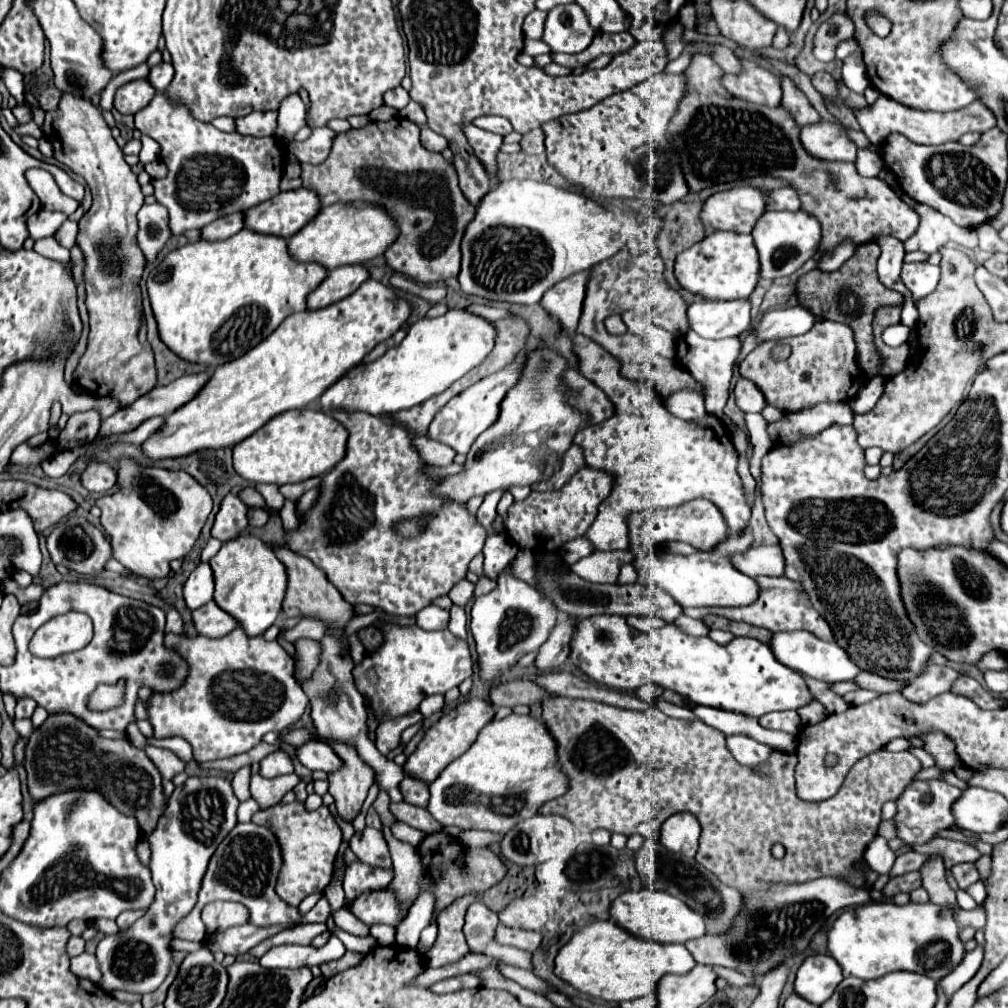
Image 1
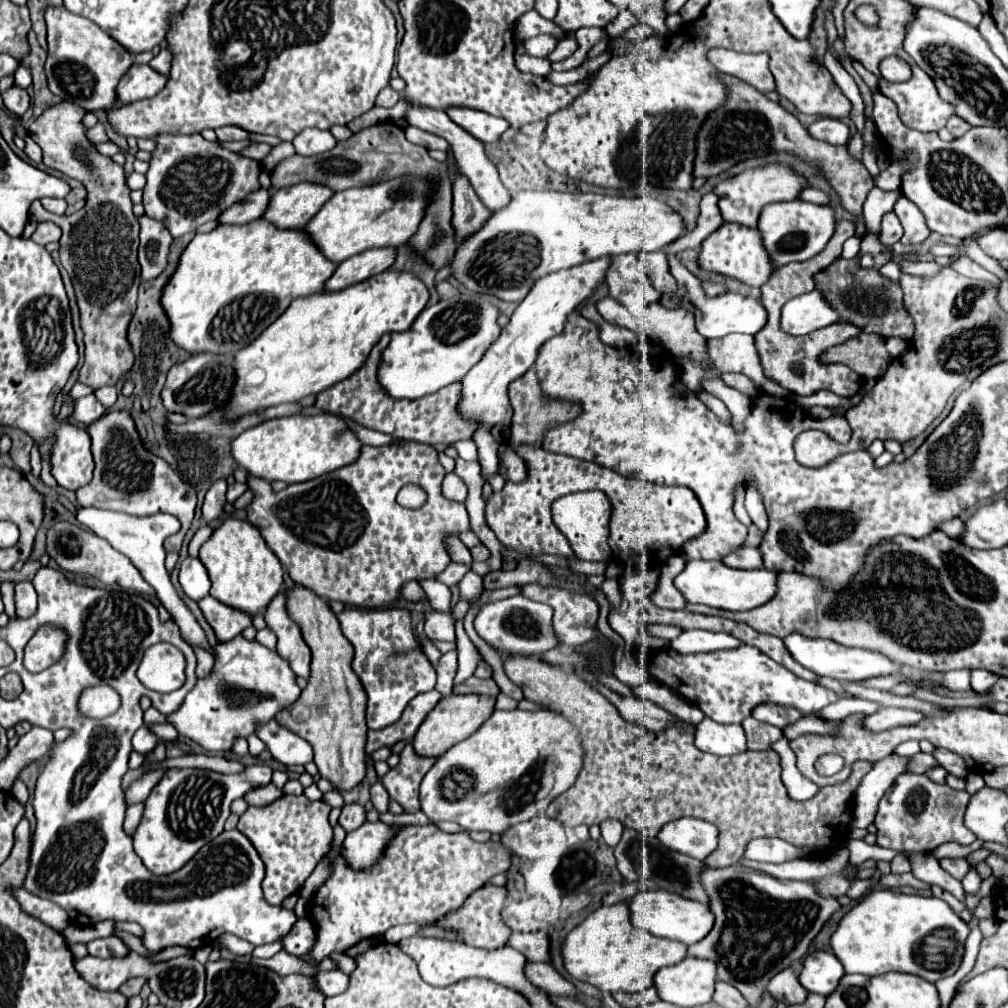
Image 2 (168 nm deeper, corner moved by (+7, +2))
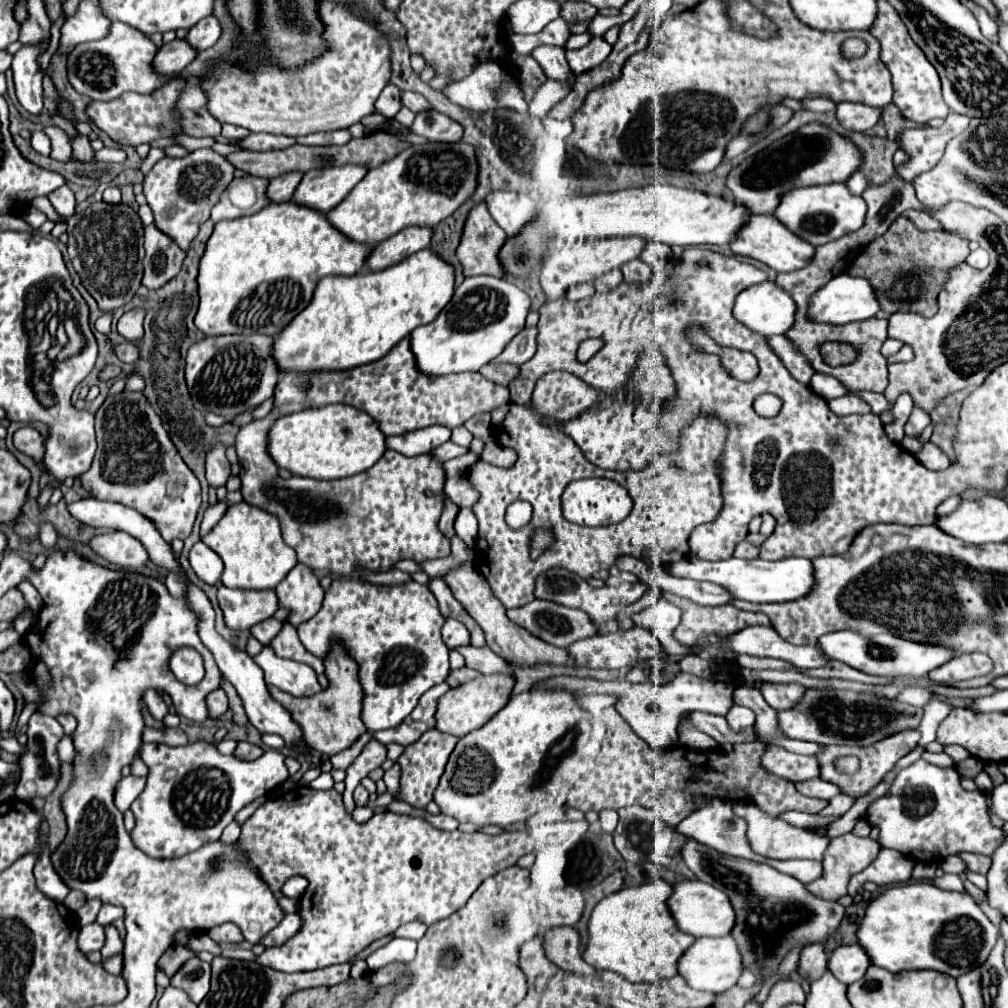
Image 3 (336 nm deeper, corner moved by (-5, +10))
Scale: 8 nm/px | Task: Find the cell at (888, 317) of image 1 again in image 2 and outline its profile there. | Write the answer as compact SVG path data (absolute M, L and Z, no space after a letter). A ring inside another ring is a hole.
M862 334L856 336L842 346L826 350L826 354L820 356L820 362L842 363L854 372L862 374L866 380L878 378L882 370L886 370L886 362L890 364L890 354L884 348L884 338L878 334Z

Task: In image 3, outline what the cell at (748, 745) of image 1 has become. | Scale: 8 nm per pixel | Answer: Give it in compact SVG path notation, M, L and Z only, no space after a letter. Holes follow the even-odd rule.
M734 706L726 714L726 720L728 720L728 726L732 732L742 732L742 730L754 726L754 712L744 706Z

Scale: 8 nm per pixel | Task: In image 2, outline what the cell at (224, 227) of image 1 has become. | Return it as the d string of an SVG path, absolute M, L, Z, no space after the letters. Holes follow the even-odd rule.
M260 188L254 194L250 194L250 198L236 202L234 206L230 206L230 210L222 212L220 224L248 224L252 220L258 220L266 212L268 200L270 200L270 192L266 188Z

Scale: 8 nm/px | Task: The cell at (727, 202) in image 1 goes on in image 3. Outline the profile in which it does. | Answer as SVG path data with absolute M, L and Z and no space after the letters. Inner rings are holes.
M808 124L796 134L780 138L774 148L766 148L752 158L746 158L728 174L728 188L732 190L736 202L746 206L754 214L772 214L778 206L784 188L804 188L820 186L832 182L846 182L860 166L860 150L846 138L838 136L826 126Z

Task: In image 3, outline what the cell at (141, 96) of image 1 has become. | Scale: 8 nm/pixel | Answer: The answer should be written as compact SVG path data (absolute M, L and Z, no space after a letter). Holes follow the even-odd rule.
M172 40L170 44L164 44L158 50L152 66L158 74L164 74L164 76L180 74L196 58L196 54L198 52L192 50L186 40Z

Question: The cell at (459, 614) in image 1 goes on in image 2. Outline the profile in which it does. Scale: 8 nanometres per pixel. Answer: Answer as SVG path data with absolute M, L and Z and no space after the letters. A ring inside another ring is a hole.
M456 652L442 654L442 658L438 660L438 666L436 666L436 674L438 674L436 690L442 692L442 696L452 694L454 676L456 676Z

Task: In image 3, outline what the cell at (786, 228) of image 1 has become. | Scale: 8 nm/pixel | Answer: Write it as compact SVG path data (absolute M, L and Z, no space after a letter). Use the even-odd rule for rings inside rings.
M826 184L826 186L808 186L802 190L790 190L782 196L774 216L798 238L806 240L812 246L822 246L832 240L842 238L848 232L858 230L864 224L866 202L862 196L852 196L844 184Z

